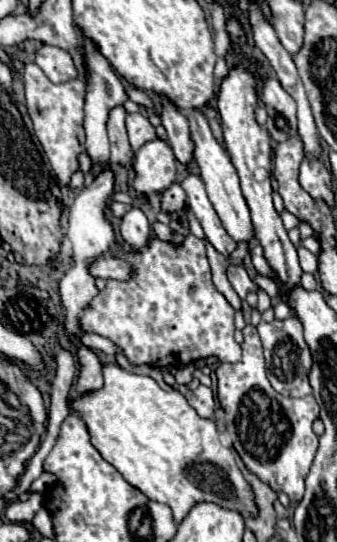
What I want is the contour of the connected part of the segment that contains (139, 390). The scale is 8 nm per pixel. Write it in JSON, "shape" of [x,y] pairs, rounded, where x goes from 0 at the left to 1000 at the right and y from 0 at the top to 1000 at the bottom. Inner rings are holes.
{"shape":[[[303,672],[309,712],[297,720],[231,727],[208,753],[243,771],[261,790],[273,823],[297,834],[297,841],[332,856],[380,893],[409,900],[457,926],[487,926],[510,937],[516,963],[534,967],[558,941],[588,926],[635,926],[647,934],[682,941],[736,941],[760,945],[748,908],[724,878],[712,875],[700,849],[677,827],[659,827],[647,812],[647,793],[629,775],[593,771],[582,756],[552,742],[546,727],[528,720],[481,720],[451,697],[409,694],[392,686],[368,686],[344,672]]]}

